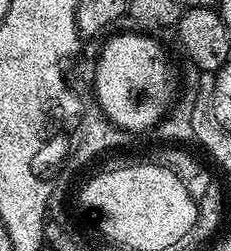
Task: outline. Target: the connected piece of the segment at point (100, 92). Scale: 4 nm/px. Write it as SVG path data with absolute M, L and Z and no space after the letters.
M130 31L115 35L102 48L95 70L95 92L98 100L96 103L104 111L106 117L119 127L137 134L140 130L151 128L164 119L176 101L179 82L177 86L177 76L162 46L153 39L156 37L145 32Z

